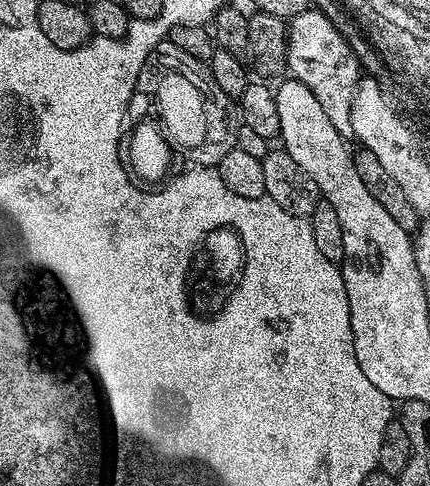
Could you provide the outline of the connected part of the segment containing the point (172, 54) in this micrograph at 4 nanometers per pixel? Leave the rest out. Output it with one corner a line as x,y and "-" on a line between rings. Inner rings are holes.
162,41
141,66
140,79
155,97
160,125
167,129
171,146
184,149
201,167
213,167
236,148
238,124
233,123
233,115
229,112
231,100
219,85
215,85
215,77
204,62

